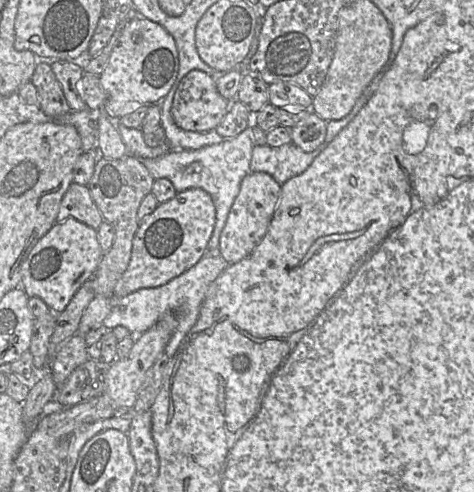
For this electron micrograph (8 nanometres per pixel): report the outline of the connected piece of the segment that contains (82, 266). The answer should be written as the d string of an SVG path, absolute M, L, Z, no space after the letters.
M74 218L57 222L21 264L20 287L28 297L41 298L51 311L59 314L82 284L94 276L103 254L96 229Z

